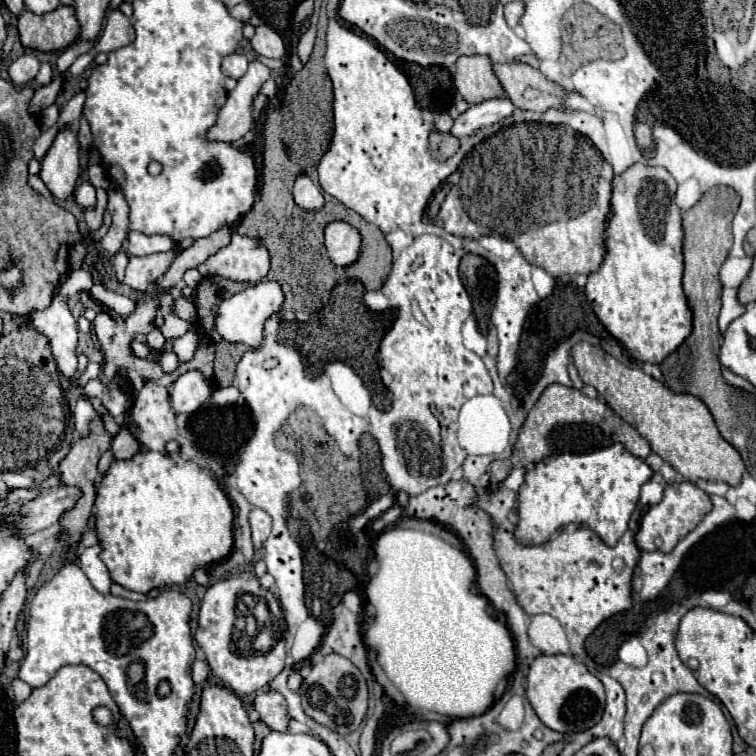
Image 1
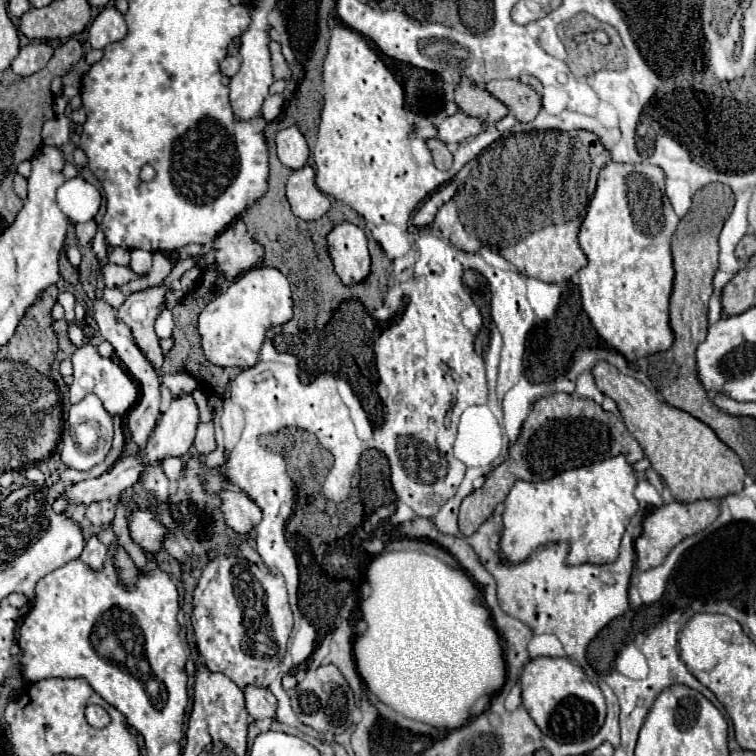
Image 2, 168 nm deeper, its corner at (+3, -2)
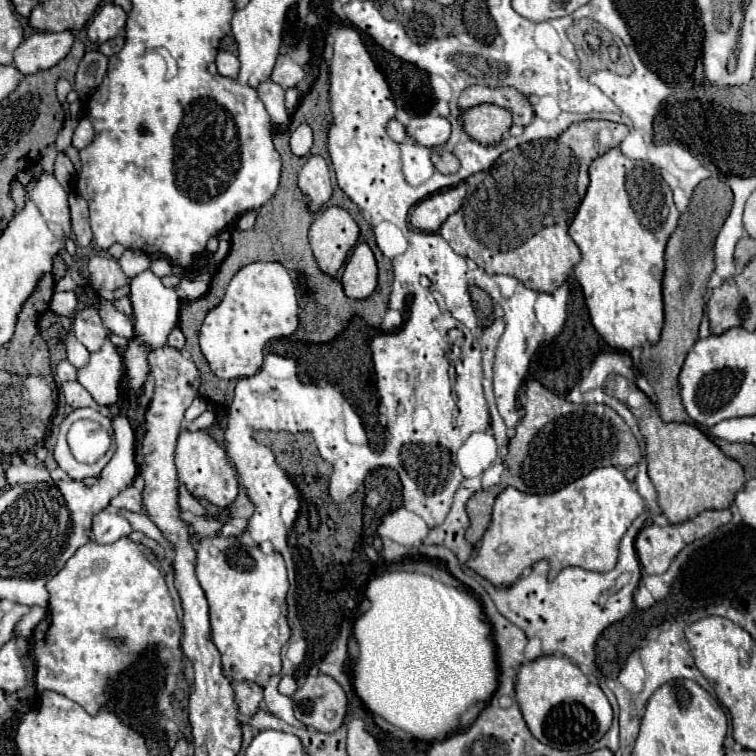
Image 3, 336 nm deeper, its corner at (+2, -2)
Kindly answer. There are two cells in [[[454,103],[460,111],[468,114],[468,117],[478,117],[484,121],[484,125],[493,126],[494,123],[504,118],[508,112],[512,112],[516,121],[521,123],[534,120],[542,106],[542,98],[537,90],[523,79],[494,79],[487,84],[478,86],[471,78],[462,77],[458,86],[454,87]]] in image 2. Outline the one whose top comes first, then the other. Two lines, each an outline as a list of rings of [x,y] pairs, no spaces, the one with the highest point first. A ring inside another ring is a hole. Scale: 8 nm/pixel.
[[[462,77],[454,89],[454,103],[459,110],[468,114],[468,117],[480,118],[484,125],[493,126],[508,113],[503,102],[497,100],[485,87],[475,84],[471,78]]]
[[[494,79],[484,87],[507,106],[518,122],[534,120],[542,108],[541,96],[523,79]]]

